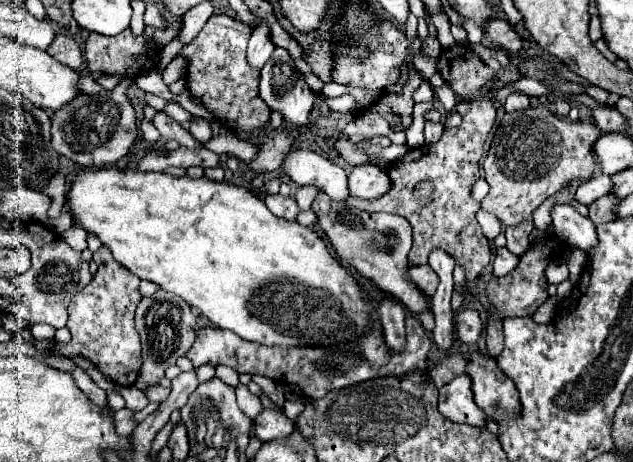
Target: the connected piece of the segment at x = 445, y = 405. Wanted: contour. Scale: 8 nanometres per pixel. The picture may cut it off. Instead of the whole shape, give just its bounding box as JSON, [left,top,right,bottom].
[439,374,485,428]

